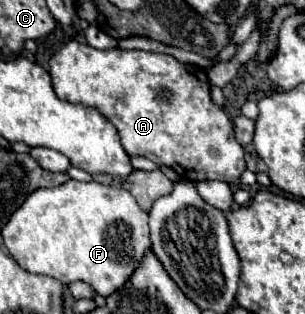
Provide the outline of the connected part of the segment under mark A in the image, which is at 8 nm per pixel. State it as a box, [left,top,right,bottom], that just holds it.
[49,41,245,185]

